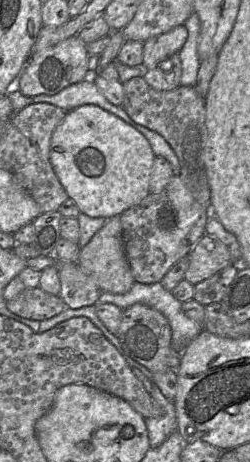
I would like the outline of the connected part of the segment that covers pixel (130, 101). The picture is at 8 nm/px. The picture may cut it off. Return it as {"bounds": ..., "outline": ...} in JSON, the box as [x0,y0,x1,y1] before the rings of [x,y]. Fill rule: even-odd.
{"bounds":[123,76,211,212],"outline":[[[138,76],[123,83],[125,99],[123,109],[138,124],[159,133],[170,144],[177,155],[180,167],[178,174],[194,199],[211,212],[211,189],[204,161],[207,143],[206,99],[199,95],[193,86],[179,86],[171,91],[159,91],[152,88],[143,76]]]}

